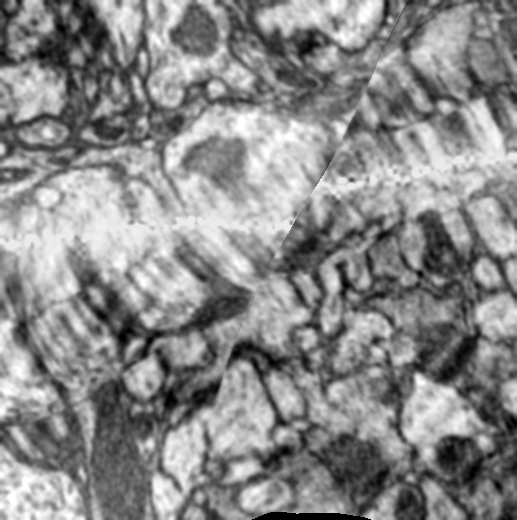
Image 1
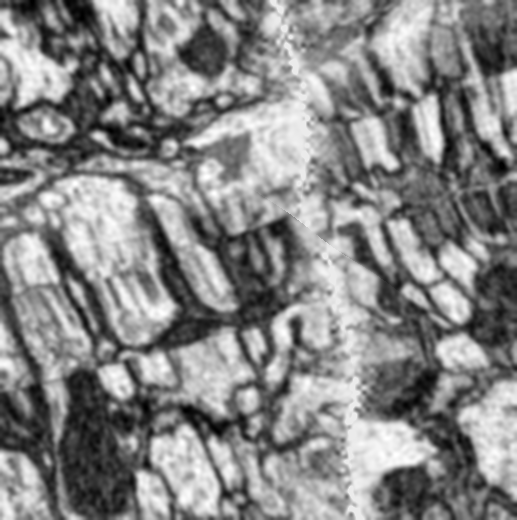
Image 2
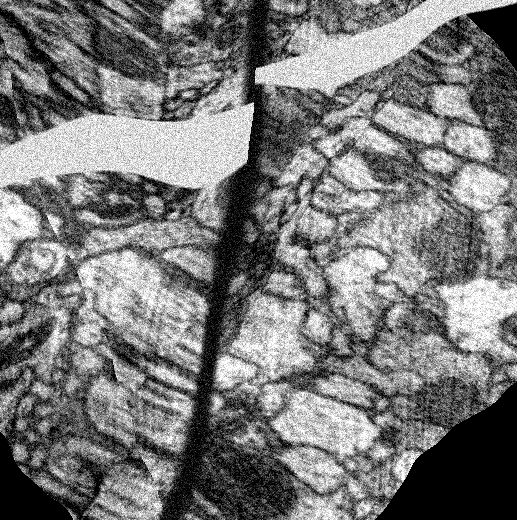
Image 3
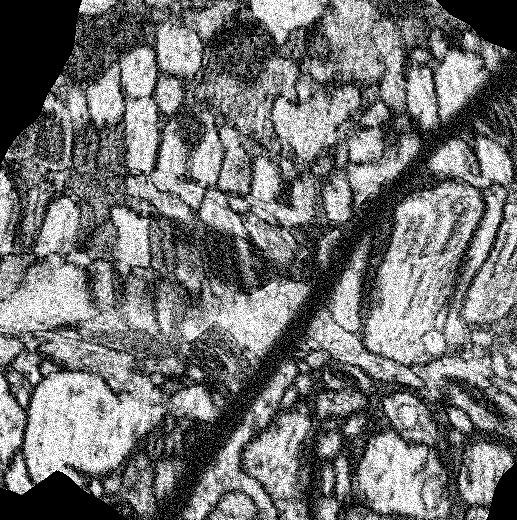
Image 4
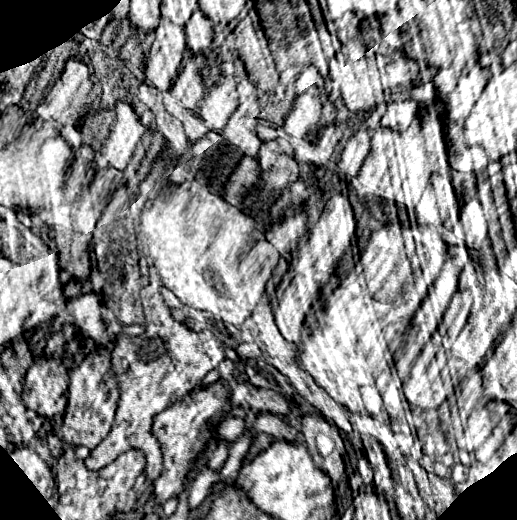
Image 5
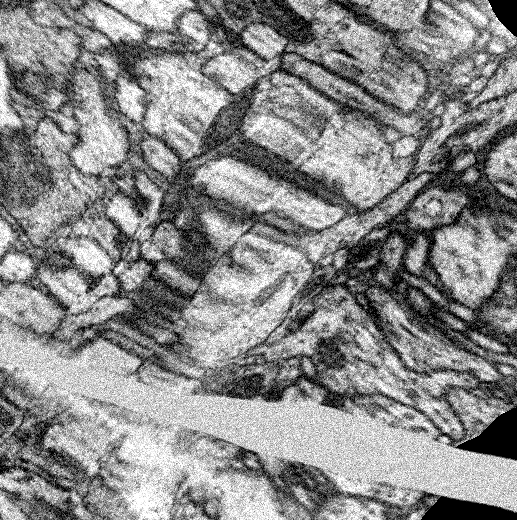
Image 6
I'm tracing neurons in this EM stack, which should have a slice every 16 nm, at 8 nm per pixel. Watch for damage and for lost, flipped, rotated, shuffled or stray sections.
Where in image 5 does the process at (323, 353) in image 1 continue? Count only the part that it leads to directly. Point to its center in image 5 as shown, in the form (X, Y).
(426, 94)

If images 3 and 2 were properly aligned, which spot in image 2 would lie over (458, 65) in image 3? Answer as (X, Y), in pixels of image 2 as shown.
(484, 245)

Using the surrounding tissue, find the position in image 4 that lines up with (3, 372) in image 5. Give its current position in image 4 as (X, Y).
(132, 489)

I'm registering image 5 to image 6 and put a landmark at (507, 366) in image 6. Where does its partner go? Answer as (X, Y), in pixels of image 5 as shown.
(174, 507)

